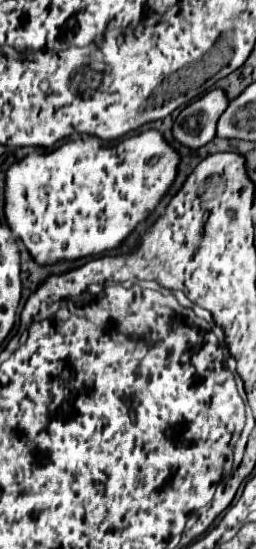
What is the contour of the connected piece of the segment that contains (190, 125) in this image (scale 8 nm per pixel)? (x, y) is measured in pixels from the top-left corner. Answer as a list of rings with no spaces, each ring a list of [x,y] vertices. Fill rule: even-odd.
[[[212,90],[188,104],[172,124],[174,142],[192,150],[208,144],[214,138],[214,126],[226,104],[228,98],[222,90]]]

